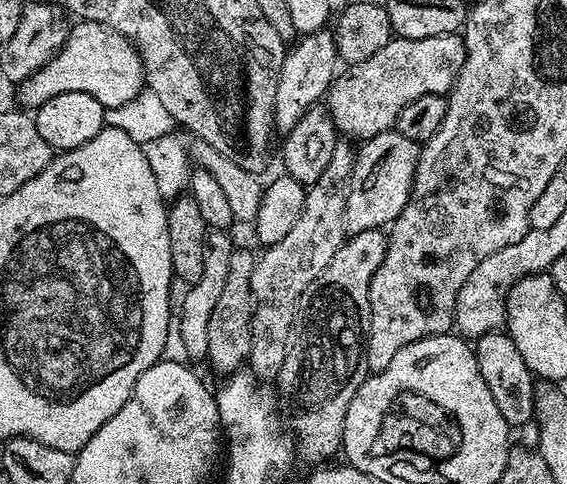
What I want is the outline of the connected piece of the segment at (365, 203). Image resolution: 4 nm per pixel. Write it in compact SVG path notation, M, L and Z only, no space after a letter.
M394 130L377 134L358 145L349 194L345 202L348 233L354 234L374 228L383 230L394 224L411 197L420 151L420 145L416 141L405 138L405 134Z

